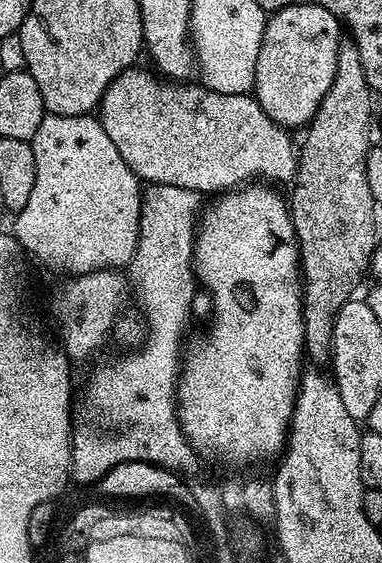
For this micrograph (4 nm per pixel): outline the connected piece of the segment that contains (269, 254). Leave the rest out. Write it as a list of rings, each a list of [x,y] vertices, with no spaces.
[[[253,182],[236,190],[230,190],[218,195],[213,205],[206,207],[199,217],[195,228],[193,241],[193,275],[196,276],[198,285],[207,293],[211,301],[211,319],[208,321],[209,329],[205,336],[197,336],[193,341],[188,341],[183,352],[183,359],[179,364],[177,378],[177,418],[181,421],[181,428],[185,432],[193,447],[198,453],[213,452],[217,460],[225,464],[257,464],[260,460],[278,459],[279,453],[284,449],[289,434],[289,423],[293,417],[293,404],[297,401],[297,388],[301,384],[303,365],[301,360],[305,355],[305,305],[301,302],[301,251],[297,245],[297,235],[293,219],[289,213],[286,197],[280,196],[278,189],[266,186],[261,182]]]

